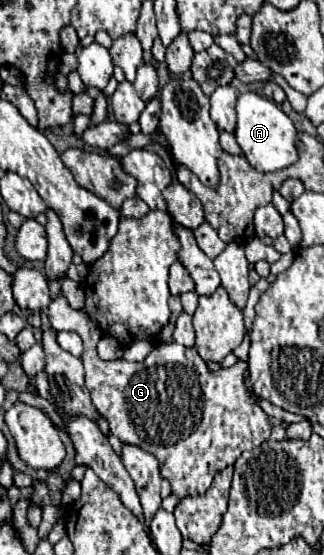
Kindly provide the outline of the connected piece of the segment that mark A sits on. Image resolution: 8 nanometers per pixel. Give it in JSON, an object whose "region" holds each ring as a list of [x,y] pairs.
{"region":[[[243,93],[239,95],[237,101],[237,129],[235,129],[237,143],[247,157],[249,165],[257,171],[281,171],[289,165],[293,165],[299,155],[297,155],[297,129],[293,121],[281,111],[281,107],[265,99],[257,93]]]}

